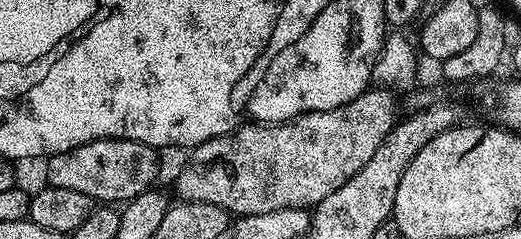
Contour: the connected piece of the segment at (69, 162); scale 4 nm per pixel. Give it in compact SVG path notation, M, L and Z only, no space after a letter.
M122 137L92 141L86 145L75 147L66 153L54 153L44 162L46 182L55 187L67 187L67 191L83 191L83 195L91 195L97 203L128 203L140 193L154 188L153 180L157 177L158 150L151 145L138 141L124 141Z

